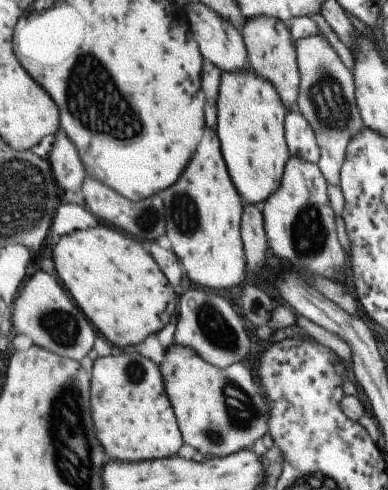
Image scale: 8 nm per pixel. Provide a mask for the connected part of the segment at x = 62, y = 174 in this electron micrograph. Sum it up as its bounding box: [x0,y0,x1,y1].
[49,130,88,192]

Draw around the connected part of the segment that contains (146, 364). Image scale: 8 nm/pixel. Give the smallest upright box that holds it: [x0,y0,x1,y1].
[90,353,184,463]

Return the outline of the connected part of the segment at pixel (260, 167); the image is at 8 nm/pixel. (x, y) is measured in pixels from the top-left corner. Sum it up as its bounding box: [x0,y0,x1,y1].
[217,67,292,206]

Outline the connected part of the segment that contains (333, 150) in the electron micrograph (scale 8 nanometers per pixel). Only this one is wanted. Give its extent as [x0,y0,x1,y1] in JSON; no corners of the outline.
[295,35,364,185]

